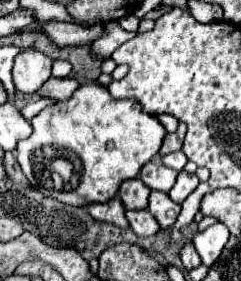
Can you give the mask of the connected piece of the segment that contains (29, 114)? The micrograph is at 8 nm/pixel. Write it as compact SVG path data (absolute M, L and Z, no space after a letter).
M36 99L36 101L32 101L32 103L28 103L20 113L30 121L34 115L38 115L44 107L48 107L50 103L54 103L54 99Z

